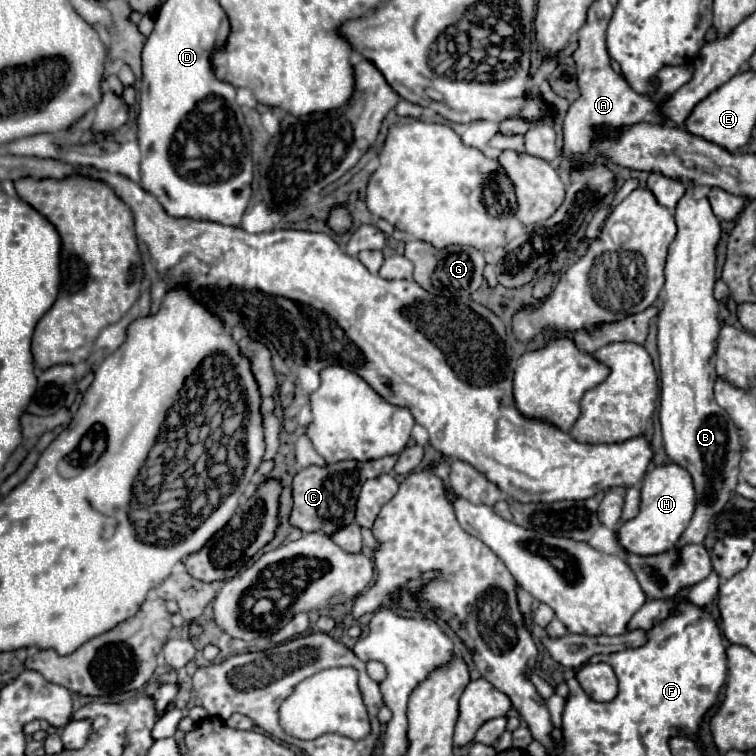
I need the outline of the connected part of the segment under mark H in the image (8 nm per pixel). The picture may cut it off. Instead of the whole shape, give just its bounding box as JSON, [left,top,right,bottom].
[617,464,695,556]

